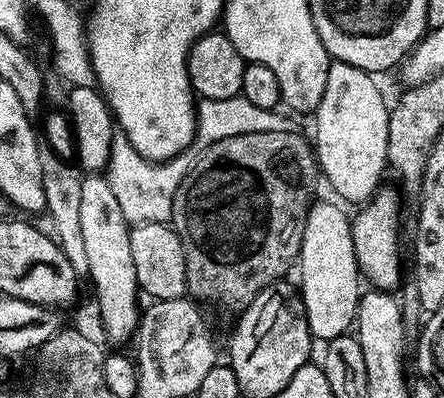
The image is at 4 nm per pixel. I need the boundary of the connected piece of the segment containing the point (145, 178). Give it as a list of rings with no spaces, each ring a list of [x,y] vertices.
[[[115,134],[112,153],[104,174],[108,185],[112,185],[112,193],[116,196],[116,202],[124,212],[127,223],[169,224],[172,219],[172,201],[176,197],[176,189],[180,189],[184,177],[194,168],[195,158],[195,152],[188,150],[164,163],[154,163],[151,159],[145,159],[140,153],[136,153],[126,135]]]

